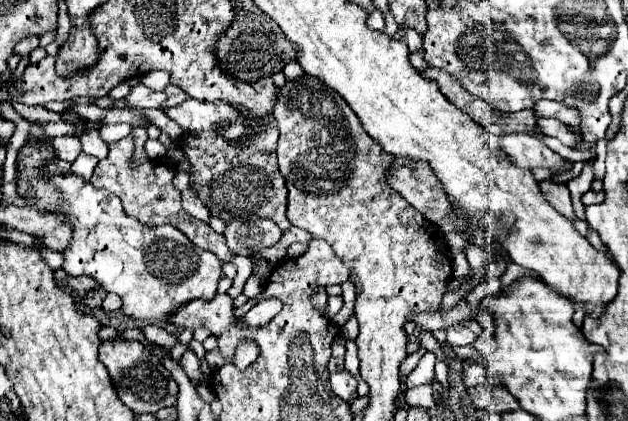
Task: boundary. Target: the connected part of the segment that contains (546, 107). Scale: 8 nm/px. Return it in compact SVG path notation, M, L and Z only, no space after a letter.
M546 99L538 101L538 105L534 105L534 111L536 111L536 117L554 117L580 129L580 113L574 107L564 105L560 101L546 101Z

